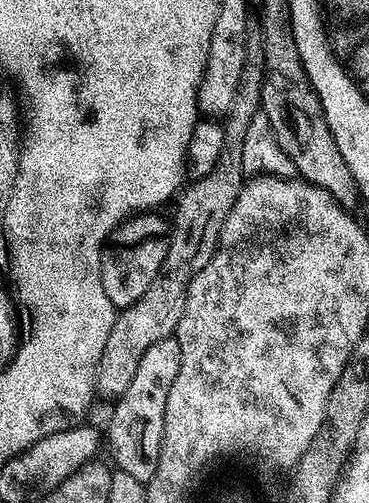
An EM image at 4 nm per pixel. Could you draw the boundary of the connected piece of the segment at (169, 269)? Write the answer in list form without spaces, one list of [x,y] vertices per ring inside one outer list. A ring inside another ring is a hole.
[[[229,114],[223,124],[224,151],[216,167],[212,172],[197,178],[193,187],[183,188],[179,196],[180,204],[179,199],[175,204],[176,223],[174,219],[167,236],[166,261],[160,266],[158,277],[154,277],[150,289],[146,289],[146,293],[142,293],[142,297],[138,297],[134,305],[123,308],[117,314],[110,329],[110,337],[106,337],[102,357],[98,357],[96,366],[94,391],[99,398],[101,395],[109,401],[119,399],[122,393],[126,393],[146,349],[150,349],[150,345],[155,345],[158,341],[175,336],[178,321],[182,321],[182,313],[186,309],[190,281],[194,281],[196,274],[206,269],[210,257],[214,257],[216,247],[220,244],[222,225],[240,195],[240,190],[244,188],[246,175],[242,165],[242,145],[250,121],[251,117],[242,119],[242,115]]]

